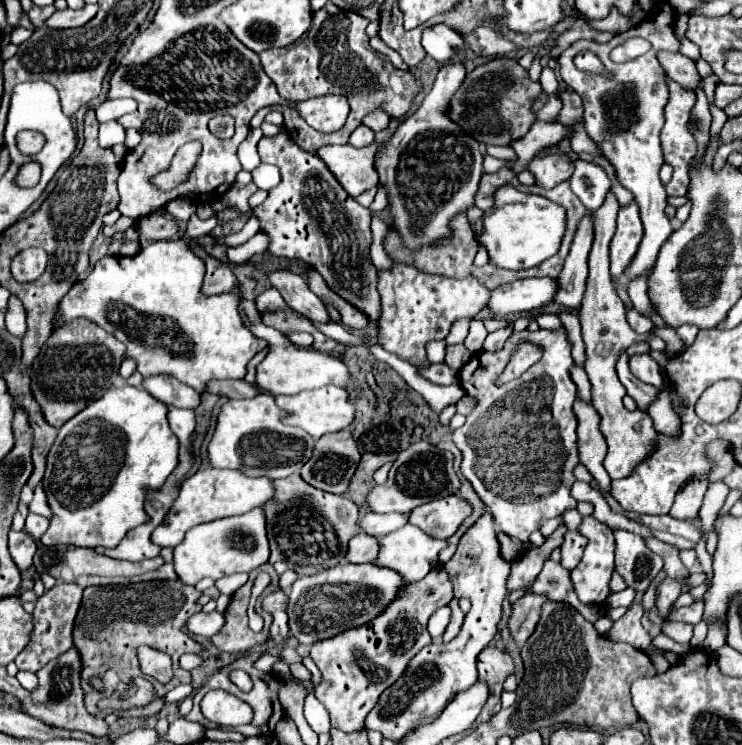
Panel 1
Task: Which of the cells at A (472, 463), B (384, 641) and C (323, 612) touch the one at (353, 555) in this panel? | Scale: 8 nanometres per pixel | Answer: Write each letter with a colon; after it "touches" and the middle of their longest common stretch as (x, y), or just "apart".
A: apart
B: apart
C: touches (360, 563)

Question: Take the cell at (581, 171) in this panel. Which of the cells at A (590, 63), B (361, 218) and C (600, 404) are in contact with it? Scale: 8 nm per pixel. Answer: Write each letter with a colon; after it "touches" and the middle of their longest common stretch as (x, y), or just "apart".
A: apart
B: apart
C: touches (603, 201)

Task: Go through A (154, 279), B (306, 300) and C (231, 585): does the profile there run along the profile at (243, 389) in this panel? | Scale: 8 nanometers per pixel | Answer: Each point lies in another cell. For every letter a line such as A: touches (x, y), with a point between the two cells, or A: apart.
A: touches (222, 379)
B: apart
C: apart

